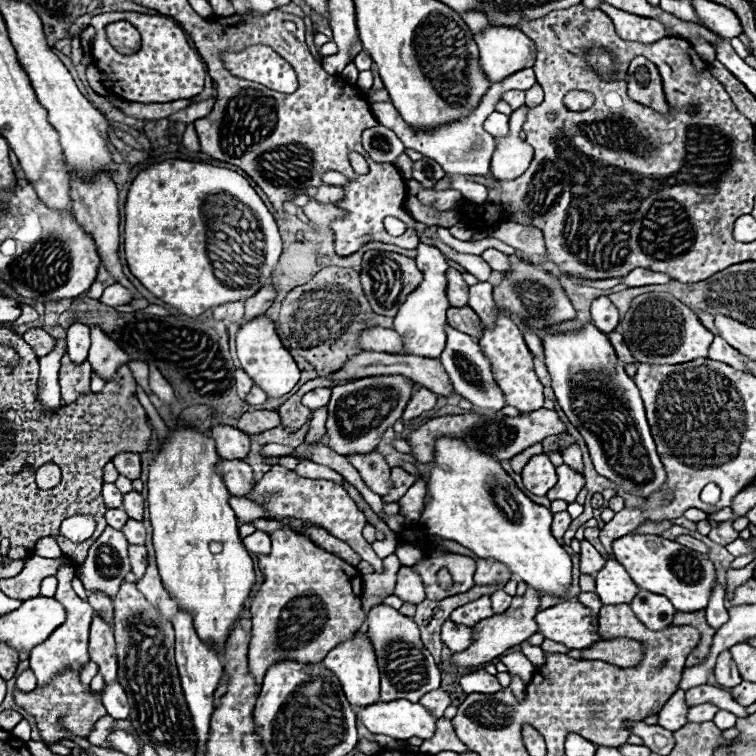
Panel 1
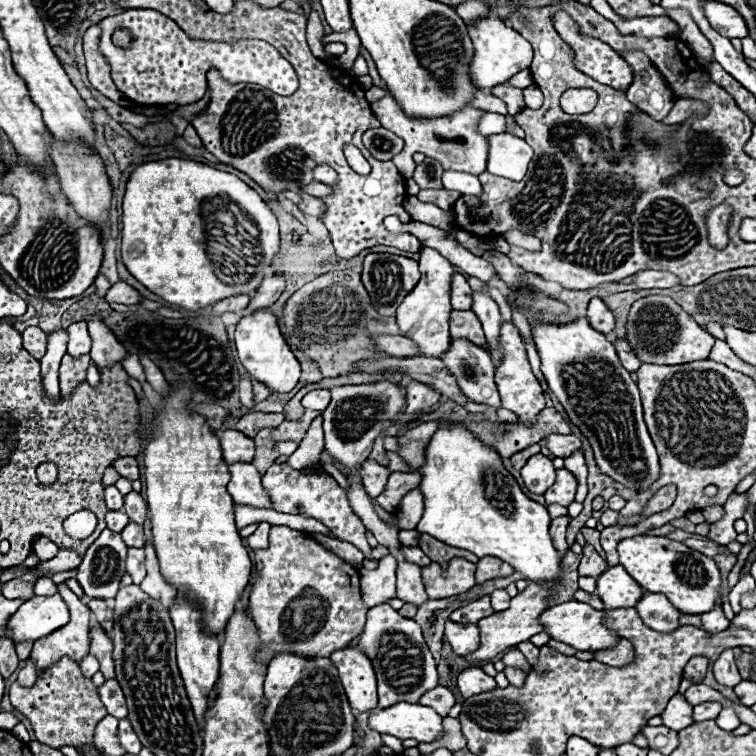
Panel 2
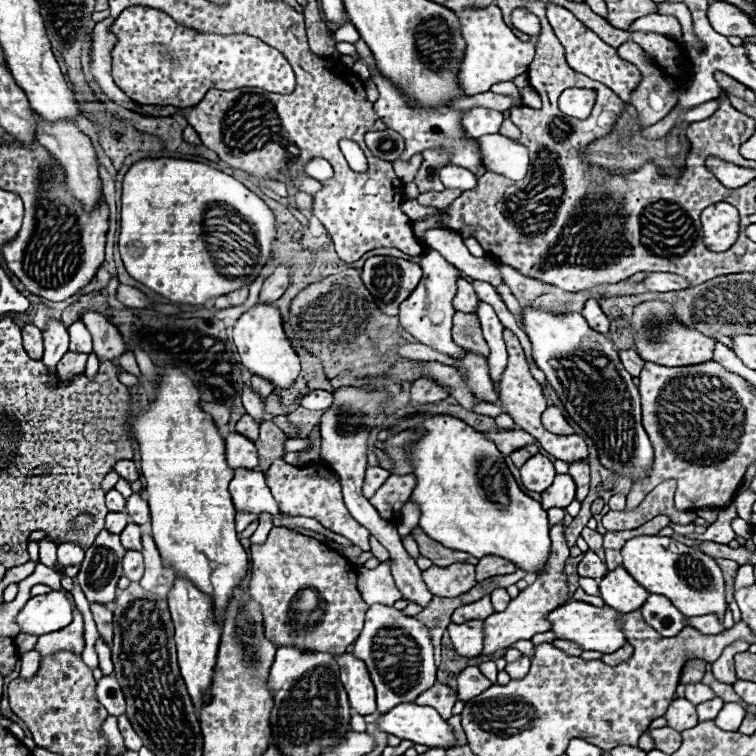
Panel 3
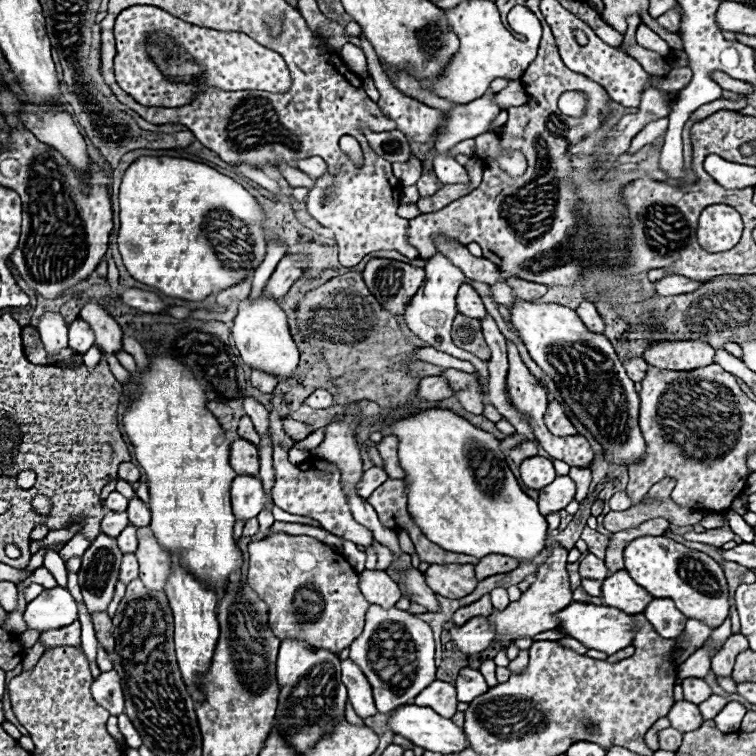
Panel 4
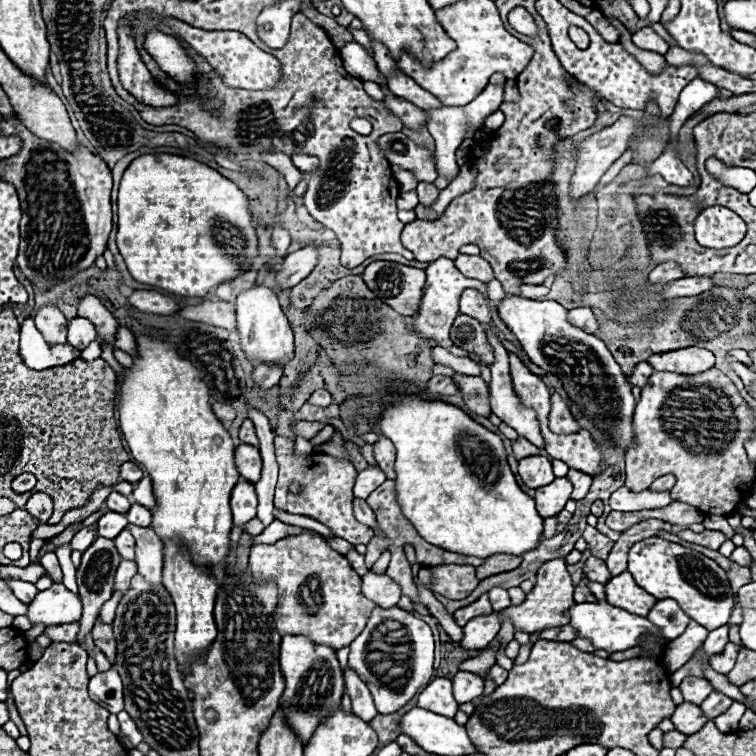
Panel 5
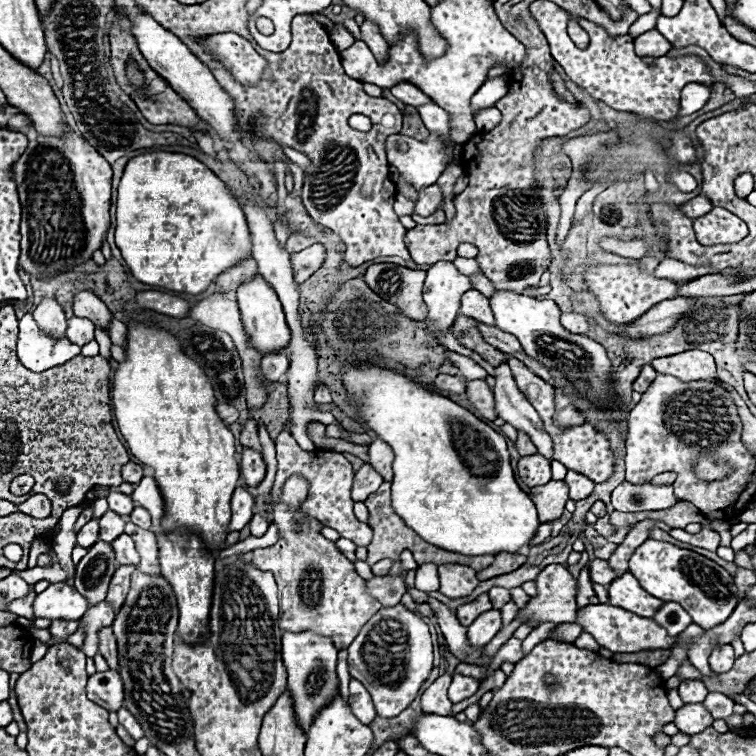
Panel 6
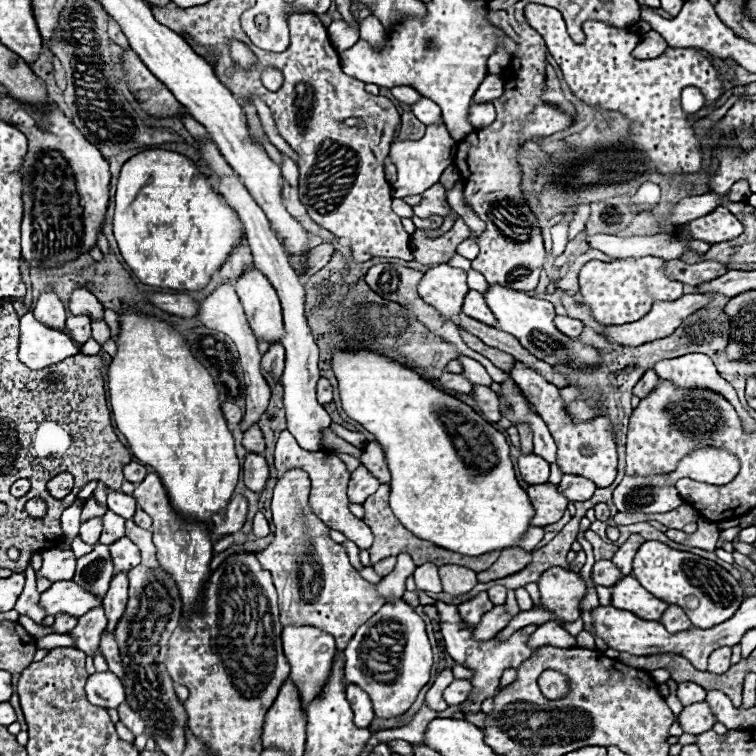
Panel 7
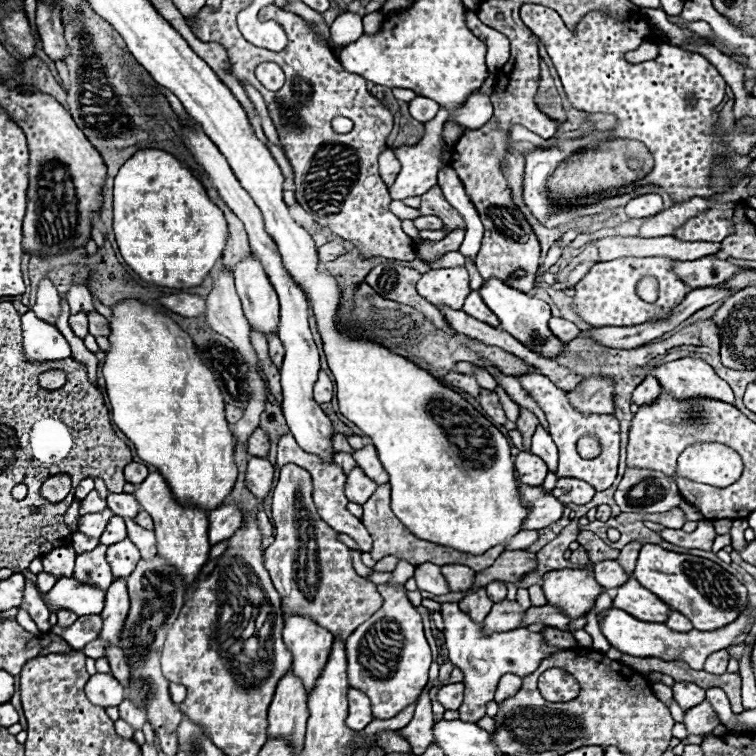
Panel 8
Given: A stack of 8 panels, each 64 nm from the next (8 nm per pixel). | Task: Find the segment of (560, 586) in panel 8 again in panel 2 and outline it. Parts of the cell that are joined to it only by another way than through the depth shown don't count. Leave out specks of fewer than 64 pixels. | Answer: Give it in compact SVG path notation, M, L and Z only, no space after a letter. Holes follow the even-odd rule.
M558 516L558 518L554 518L552 524L550 524L550 536L552 536L554 546L560 550L562 556L564 556L564 552L566 552L566 548L568 548L566 540L564 540L566 528L568 528L568 516ZM530 584L524 592L520 592L518 596L512 598L510 608L504 612L496 612L484 620L478 622L478 630L480 630L480 644L474 652L466 654L464 660L466 662L488 662L492 660L496 654L500 654L502 650L508 650L512 646L518 646L520 642L530 640L534 634L542 632L542 624L538 622L538 616L548 608L546 606L546 598L552 596L556 592L558 586L554 584Z

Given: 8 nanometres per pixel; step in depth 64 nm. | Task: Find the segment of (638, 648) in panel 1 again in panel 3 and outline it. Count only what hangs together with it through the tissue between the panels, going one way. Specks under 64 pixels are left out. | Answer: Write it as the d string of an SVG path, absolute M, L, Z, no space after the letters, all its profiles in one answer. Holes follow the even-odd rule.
M626 642L626 646L624 646L622 650L616 650L616 652L612 652L612 654L604 654L600 660L602 660L604 664L608 664L608 666L618 666L618 664L626 662L630 656L632 656L632 646Z

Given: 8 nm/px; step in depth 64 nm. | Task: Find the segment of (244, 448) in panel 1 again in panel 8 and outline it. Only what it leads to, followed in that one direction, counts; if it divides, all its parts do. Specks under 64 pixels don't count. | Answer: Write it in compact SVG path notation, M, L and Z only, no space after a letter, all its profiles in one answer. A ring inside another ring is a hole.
M248 458L248 468L246 468L246 486L248 490L258 496L260 500L266 498L270 492L270 484L274 478L274 466L266 458Z

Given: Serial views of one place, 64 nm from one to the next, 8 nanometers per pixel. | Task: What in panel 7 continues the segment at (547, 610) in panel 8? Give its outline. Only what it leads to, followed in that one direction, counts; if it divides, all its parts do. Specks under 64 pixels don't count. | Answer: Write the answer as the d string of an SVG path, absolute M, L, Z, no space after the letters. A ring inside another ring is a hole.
M532 608L532 610L520 612L520 614L516 614L516 616L510 620L510 624L496 636L496 640L506 640L506 636L512 636L512 632L516 632L516 630L528 626L528 624L538 624L538 626L540 626L540 624L550 622L550 620L552 620L552 616L550 616L546 610L536 610L536 608Z

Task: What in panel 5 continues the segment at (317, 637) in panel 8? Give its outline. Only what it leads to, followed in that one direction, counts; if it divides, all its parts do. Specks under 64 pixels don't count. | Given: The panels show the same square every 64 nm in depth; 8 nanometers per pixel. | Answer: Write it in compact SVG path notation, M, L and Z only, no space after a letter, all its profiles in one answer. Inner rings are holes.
M284 636L280 646L280 670L286 684L280 698L282 714L300 742L308 744L316 728L324 724L324 718L340 708L340 700L344 696L344 678L336 660L336 650L314 644L306 636Z

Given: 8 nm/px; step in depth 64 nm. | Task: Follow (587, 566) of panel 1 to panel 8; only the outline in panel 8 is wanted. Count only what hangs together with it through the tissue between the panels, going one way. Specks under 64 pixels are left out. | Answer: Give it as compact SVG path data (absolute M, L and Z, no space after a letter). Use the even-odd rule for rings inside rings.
M616 560L596 562L594 564L594 576L602 588L618 588L628 580L628 574L622 570L622 566Z

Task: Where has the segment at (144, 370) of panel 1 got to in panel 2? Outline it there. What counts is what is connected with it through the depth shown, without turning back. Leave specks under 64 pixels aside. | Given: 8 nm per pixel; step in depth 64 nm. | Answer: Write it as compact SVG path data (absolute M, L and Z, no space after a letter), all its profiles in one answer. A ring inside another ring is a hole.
M128 356L128 358L122 362L122 366L124 366L126 372L128 372L132 378L136 378L140 384L146 382L146 374L144 374L144 368L142 368L138 356Z

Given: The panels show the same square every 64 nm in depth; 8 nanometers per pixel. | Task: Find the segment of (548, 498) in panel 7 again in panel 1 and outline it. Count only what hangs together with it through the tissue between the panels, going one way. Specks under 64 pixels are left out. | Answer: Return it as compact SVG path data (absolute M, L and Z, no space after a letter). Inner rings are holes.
M566 464L558 466L556 468L558 472L558 482L556 486L552 488L552 492L548 492L548 498L550 500L566 500L566 502L574 502L578 492L584 488L586 480L584 480L584 474L568 468Z

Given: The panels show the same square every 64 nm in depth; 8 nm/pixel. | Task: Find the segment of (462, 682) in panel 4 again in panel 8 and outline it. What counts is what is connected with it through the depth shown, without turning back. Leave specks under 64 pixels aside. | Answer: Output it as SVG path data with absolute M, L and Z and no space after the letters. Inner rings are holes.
M462 682L448 684L448 686L440 688L440 692L438 692L438 700L444 704L446 710L458 710L462 704L462 696L464 696L464 684Z

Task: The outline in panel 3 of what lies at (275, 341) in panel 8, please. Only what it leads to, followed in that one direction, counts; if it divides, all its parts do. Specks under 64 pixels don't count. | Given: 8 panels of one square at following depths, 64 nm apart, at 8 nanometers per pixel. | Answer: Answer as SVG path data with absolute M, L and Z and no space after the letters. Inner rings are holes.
M252 376L252 390L254 390L260 398L266 398L274 388L272 388L272 384L270 384L268 380L264 380L264 378L260 378L260 376Z

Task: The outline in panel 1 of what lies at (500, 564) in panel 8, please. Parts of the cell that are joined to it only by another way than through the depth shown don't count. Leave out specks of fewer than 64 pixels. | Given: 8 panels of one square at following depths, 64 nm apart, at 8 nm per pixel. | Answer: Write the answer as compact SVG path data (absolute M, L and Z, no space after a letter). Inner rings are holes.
M478 560L478 570L474 574L474 582L478 586L500 584L508 580L510 580L510 574L508 574L508 568L504 568L504 564L496 560Z

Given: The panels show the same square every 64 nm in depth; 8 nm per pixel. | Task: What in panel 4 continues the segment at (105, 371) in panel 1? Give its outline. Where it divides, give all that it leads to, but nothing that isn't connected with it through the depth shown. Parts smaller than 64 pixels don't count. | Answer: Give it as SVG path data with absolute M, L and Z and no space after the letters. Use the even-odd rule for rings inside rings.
M90 302L80 310L80 318L90 324L94 332L94 344L102 354L110 356L122 350L122 330L112 316L108 316L98 304Z

